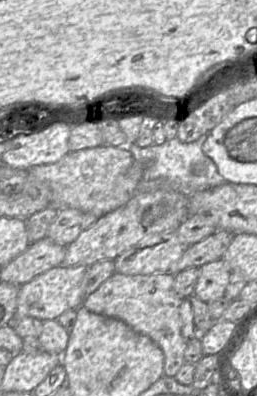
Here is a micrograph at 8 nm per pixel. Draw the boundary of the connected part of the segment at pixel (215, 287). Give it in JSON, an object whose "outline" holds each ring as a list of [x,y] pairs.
{"outline":[[[221,258],[199,267],[194,295],[206,303],[225,296],[225,291],[230,280],[231,269]]]}

